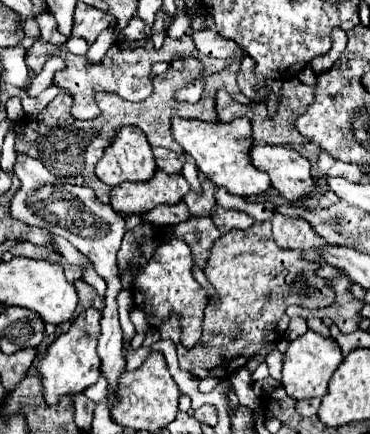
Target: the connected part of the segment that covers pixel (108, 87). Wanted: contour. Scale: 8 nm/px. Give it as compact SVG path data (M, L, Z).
M186 34L182 38L178 38L178 40L166 38L160 50L154 48L154 44L152 44L150 38L136 40L136 42L116 42L106 52L104 60L102 62L96 62L96 64L90 62L88 58L84 58L84 56L70 54L64 46L44 44L44 50L42 52L44 52L44 56L52 56L54 54L54 56L62 56L64 58L66 66L64 66L64 70L60 70L60 72L54 74L52 84L58 86L58 88L62 88L62 90L66 90L72 96L72 100L74 100L74 104L72 104L72 116L78 118L78 120L92 120L92 118L98 116L98 106L94 102L94 96L98 92L112 92L112 94L118 94L120 98L130 100L130 102L140 102L140 100L148 98L152 94L152 82L150 82L148 76L150 76L152 64L156 64L156 62L172 62L176 58L188 58L190 56L190 58L196 58L196 60L204 62L202 64L204 66L204 74L210 76L210 74L218 72L220 68L226 68L226 66L230 66L234 62L242 62L242 58L244 58L242 54L232 54L226 60L222 60L222 58L210 58L210 56L202 58L202 54L196 50L192 38L186 36Z

